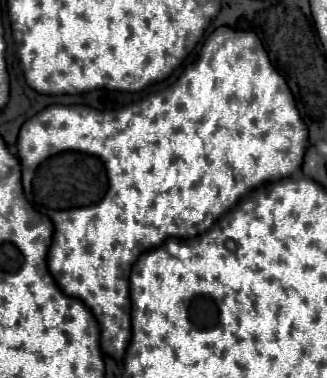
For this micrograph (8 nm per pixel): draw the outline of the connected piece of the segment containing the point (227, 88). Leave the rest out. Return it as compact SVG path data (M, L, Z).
M217 27L207 41L203 43L198 59L191 64L183 75L169 85L167 89L150 95L149 97L123 107L123 109L111 109L111 111L99 111L89 105L77 105L77 107L65 107L65 105L53 105L37 113L33 119L29 119L19 133L17 147L19 147L19 159L23 163L23 189L27 199L35 207L43 207L45 215L55 225L53 243L49 249L49 271L53 279L59 283L59 287L71 295L81 299L97 317L101 327L101 349L121 359L125 355L125 349L131 341L131 301L129 301L129 273L137 257L149 249L155 249L157 245L163 245L169 237L195 237L197 233L205 233L225 211L229 211L243 195L247 195L251 189L259 187L265 181L277 181L283 177L289 177L295 173L305 157L305 141L307 141L307 125L301 119L301 113L295 105L295 97L287 85L287 81L279 75L279 71L273 67L269 53L263 47L263 41L253 31L239 31L231 27Z

